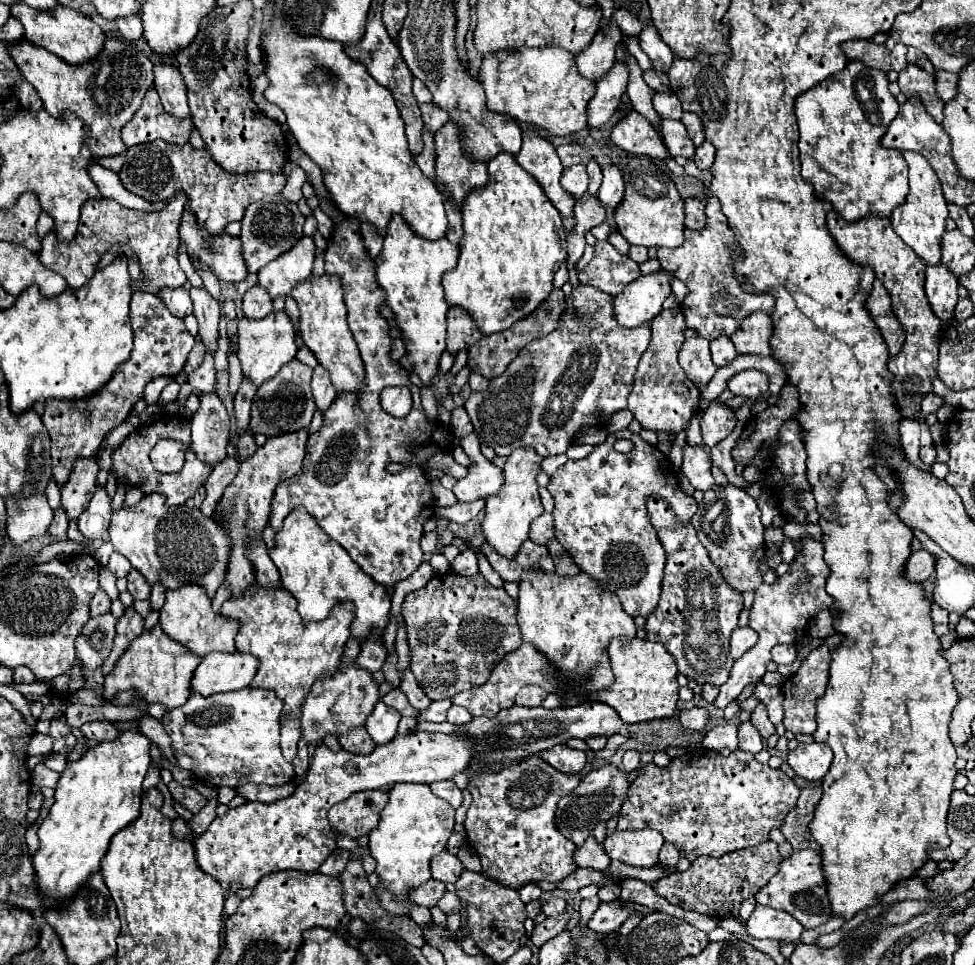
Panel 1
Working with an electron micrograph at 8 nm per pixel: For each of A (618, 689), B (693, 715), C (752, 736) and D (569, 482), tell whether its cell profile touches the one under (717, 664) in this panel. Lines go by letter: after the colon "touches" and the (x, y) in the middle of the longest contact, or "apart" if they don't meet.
A: touches (666, 650)
B: apart
C: apart
D: touches (660, 540)

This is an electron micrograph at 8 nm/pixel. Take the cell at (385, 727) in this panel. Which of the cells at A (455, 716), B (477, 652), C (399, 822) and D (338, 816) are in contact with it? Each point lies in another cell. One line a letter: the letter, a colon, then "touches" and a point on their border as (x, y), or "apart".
A: apart
B: apart
C: apart
D: apart

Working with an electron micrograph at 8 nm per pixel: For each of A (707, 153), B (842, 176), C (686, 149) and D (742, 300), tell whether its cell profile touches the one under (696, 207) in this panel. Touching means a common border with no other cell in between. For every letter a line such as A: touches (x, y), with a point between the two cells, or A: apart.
A: apart
B: apart
C: apart
D: touches (705, 222)

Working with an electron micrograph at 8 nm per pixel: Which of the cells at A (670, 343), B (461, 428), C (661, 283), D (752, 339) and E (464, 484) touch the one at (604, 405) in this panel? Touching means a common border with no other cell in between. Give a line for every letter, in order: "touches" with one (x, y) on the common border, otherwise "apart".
A: touches (637, 364)
B: touches (469, 418)
C: touches (621, 324)
D: apart
E: touches (477, 437)

